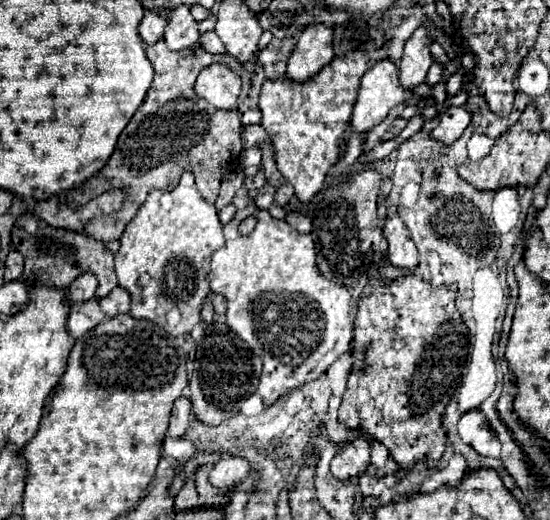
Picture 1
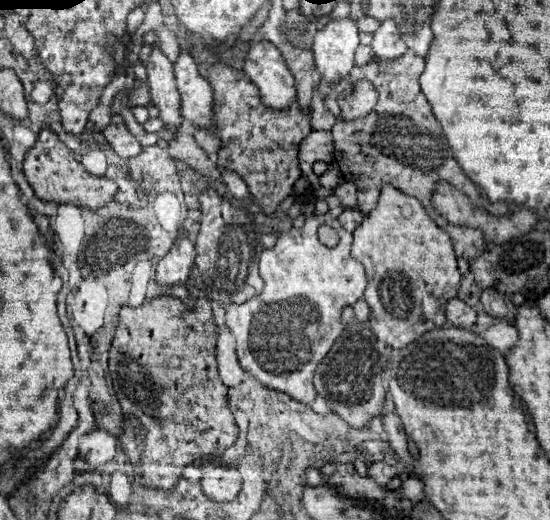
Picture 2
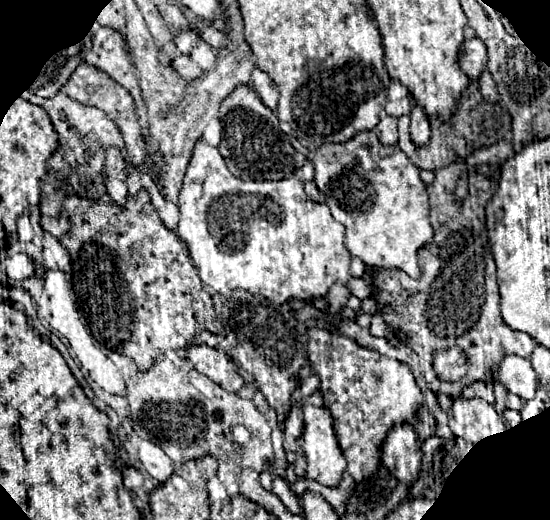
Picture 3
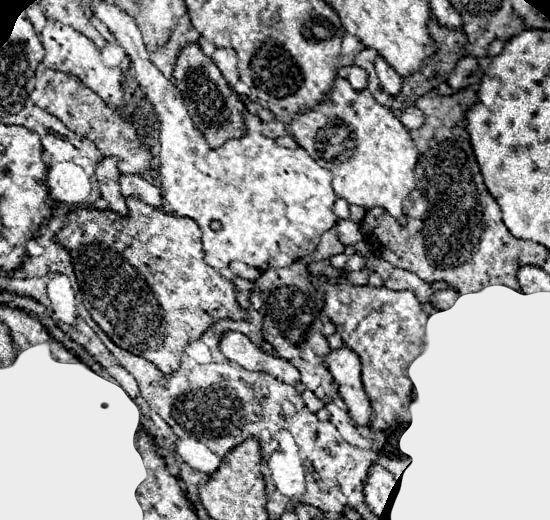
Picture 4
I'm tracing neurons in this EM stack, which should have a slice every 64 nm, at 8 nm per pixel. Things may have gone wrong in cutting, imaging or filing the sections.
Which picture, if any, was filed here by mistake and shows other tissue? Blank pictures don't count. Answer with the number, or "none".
none

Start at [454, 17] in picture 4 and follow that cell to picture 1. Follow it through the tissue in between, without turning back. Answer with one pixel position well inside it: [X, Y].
[14, 265]

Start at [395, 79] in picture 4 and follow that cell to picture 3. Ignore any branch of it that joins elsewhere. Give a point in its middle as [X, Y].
[420, 131]

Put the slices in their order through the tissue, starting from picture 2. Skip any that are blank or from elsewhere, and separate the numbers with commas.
2, 1, 3, 4

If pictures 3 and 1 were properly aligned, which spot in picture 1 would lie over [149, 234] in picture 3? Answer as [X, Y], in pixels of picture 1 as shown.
[362, 378]

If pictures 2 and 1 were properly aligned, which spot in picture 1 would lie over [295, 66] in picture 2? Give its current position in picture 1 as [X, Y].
[277, 55]

